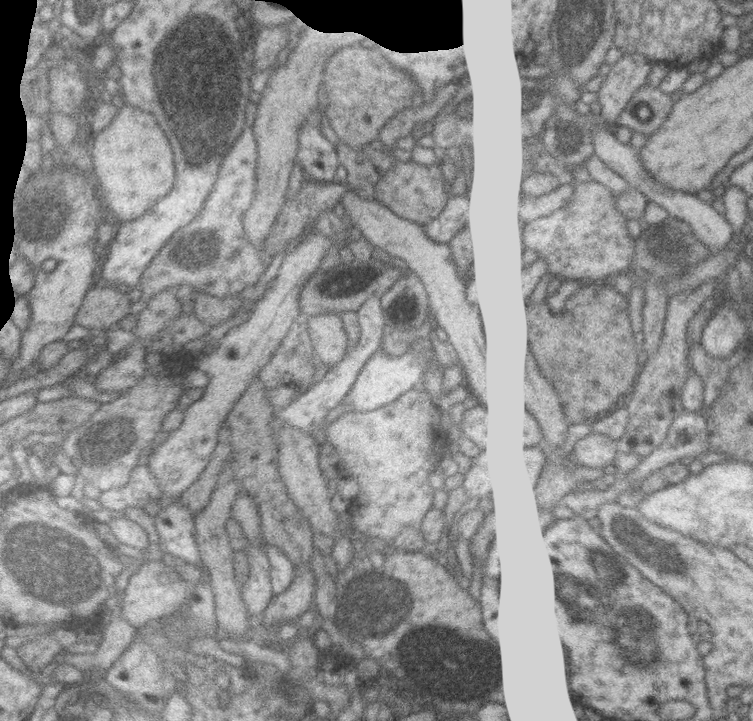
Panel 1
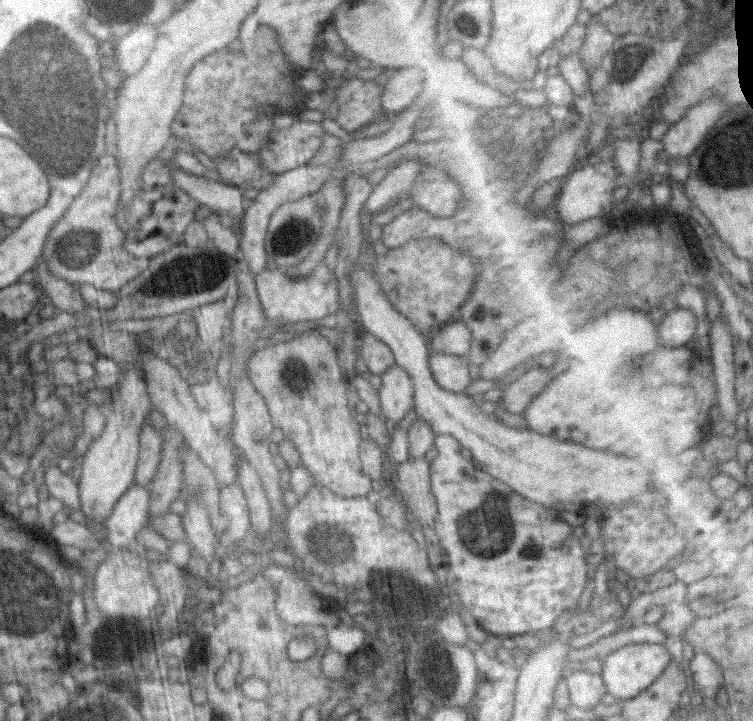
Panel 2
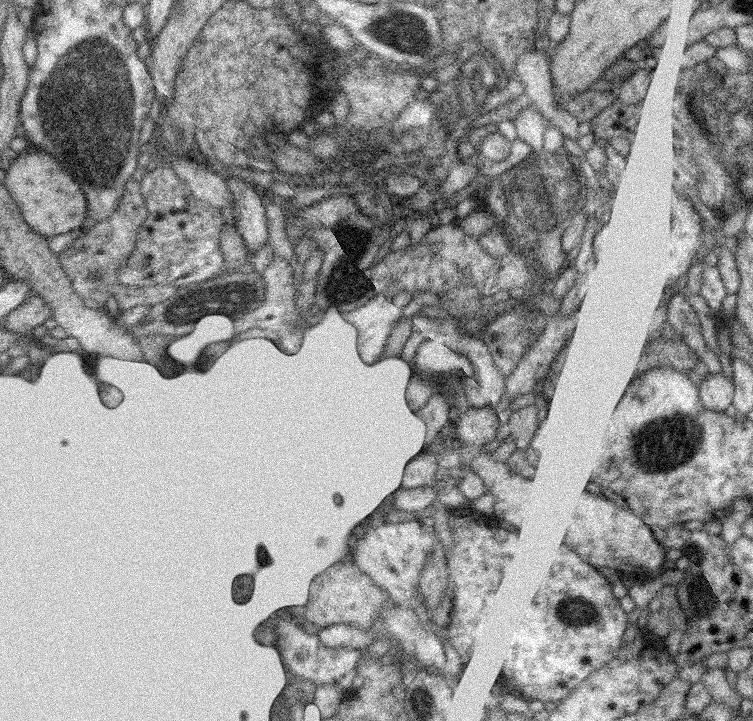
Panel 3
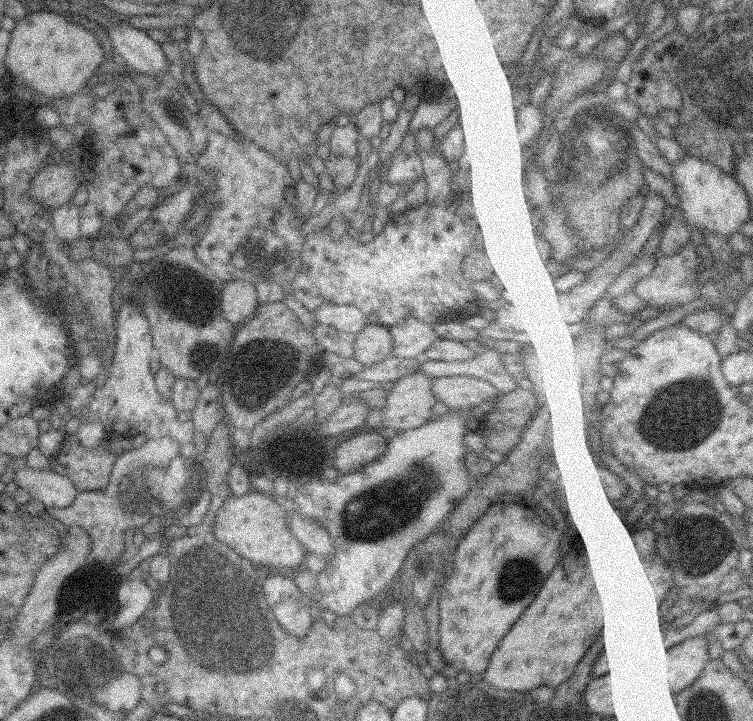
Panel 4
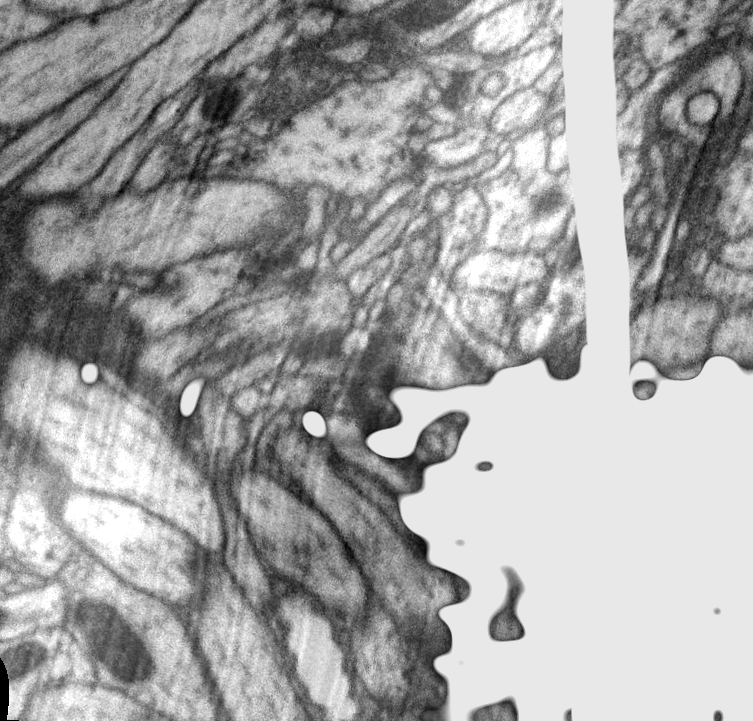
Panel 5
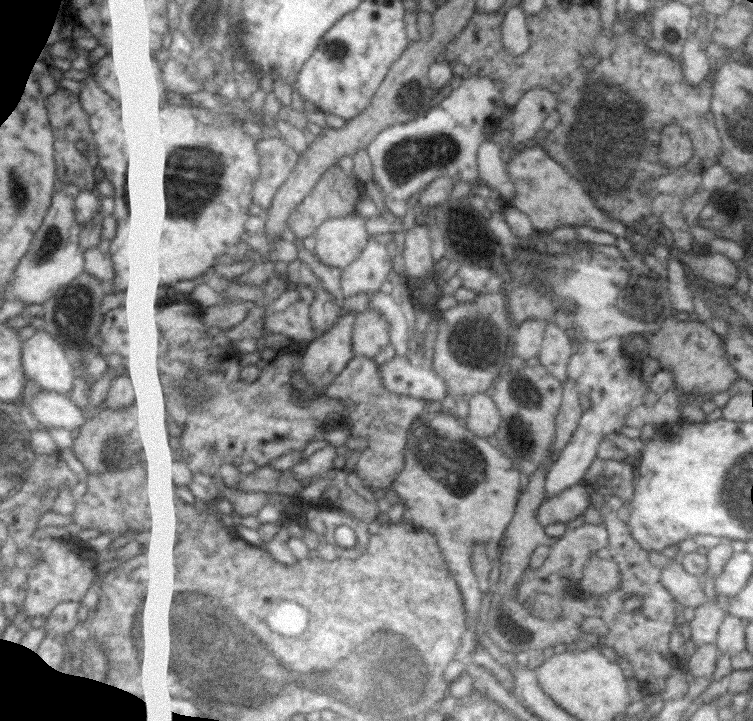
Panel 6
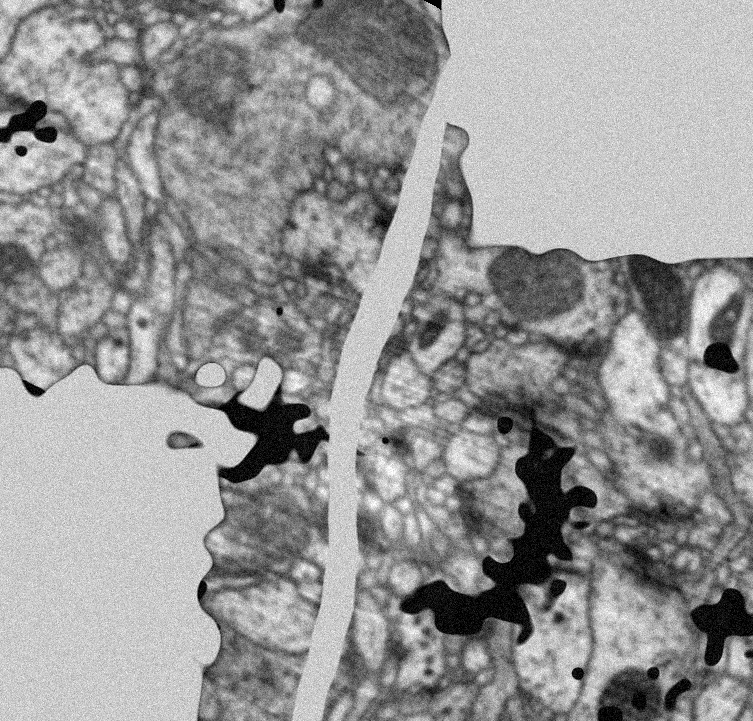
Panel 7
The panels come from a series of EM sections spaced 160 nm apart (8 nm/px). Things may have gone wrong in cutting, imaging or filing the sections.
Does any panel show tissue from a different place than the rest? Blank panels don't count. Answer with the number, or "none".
5

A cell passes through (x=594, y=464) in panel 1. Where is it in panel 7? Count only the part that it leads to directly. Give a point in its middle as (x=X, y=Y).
(x=465, y=454)

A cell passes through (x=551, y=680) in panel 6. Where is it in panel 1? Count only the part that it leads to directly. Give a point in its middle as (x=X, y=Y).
(x=131, y=161)

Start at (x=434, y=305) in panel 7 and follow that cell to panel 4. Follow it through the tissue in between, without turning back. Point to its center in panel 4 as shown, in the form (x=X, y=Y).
(x=412, y=333)

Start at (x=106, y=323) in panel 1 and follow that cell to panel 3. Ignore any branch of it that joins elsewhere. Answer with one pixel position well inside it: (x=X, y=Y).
(x=31, y=314)

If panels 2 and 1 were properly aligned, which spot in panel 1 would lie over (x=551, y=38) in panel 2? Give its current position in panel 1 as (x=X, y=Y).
(x=729, y=154)

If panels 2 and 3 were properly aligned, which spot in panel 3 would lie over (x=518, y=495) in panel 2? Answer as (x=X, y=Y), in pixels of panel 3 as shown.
(x=571, y=552)

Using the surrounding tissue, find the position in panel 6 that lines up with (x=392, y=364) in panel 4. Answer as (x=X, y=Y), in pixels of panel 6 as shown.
(x=367, y=295)

